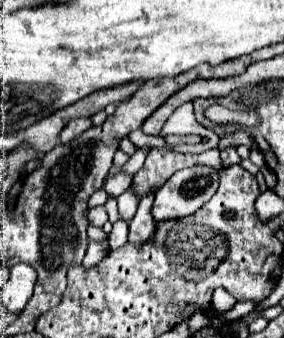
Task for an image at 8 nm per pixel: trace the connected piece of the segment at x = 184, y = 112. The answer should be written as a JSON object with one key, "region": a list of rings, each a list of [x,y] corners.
{"region":[[[183,104],[181,108],[177,108],[173,114],[171,114],[171,118],[165,122],[165,126],[163,126],[163,130],[161,130],[161,136],[165,138],[167,134],[199,134],[199,136],[203,136],[203,138],[207,138],[207,140],[211,140],[211,144],[215,144],[217,142],[217,136],[211,132],[211,130],[207,130],[207,128],[203,128],[197,120],[195,120],[195,116],[193,116],[193,104]]]}

